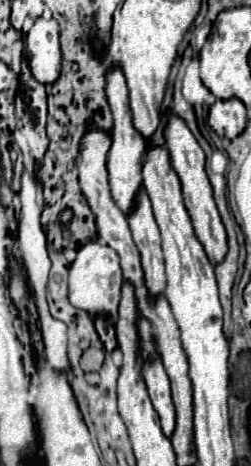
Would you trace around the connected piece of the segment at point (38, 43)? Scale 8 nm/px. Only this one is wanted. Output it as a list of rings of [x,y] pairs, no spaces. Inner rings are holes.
[[[36,20],[26,36],[30,68],[38,82],[52,84],[60,76],[62,54],[58,42],[60,30],[54,20]]]

